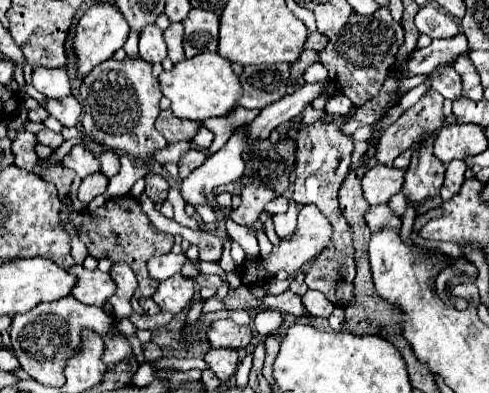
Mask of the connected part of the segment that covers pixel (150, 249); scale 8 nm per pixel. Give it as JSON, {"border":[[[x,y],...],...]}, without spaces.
{"border":[[[131,196],[111,198],[95,212],[71,212],[71,224],[75,224],[81,242],[87,246],[89,254],[95,258],[109,258],[111,262],[123,262],[131,266],[139,280],[139,288],[135,292],[135,298],[141,296],[153,296],[159,282],[149,276],[147,260],[153,256],[161,256],[171,252],[173,248],[173,236],[163,234],[157,228],[151,226],[147,214],[141,210],[141,204]]]}

